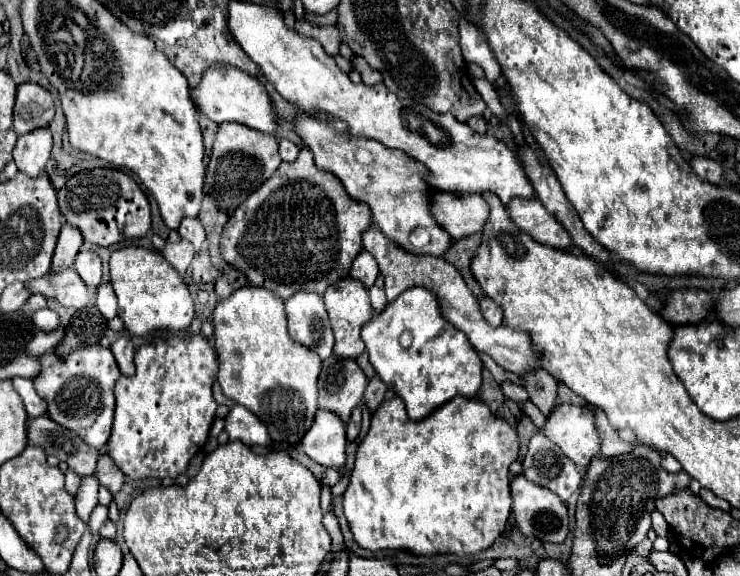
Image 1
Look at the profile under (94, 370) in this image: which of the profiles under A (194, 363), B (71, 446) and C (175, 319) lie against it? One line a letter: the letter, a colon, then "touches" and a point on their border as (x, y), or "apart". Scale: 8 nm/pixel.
A: touches (114, 409)
B: touches (72, 432)
C: apart

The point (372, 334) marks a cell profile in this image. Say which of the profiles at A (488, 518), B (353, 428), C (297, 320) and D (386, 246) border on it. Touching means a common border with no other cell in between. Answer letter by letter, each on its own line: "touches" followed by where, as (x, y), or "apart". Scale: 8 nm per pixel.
A: touches (431, 412)
B: apart
C: apart
D: touches (435, 301)

